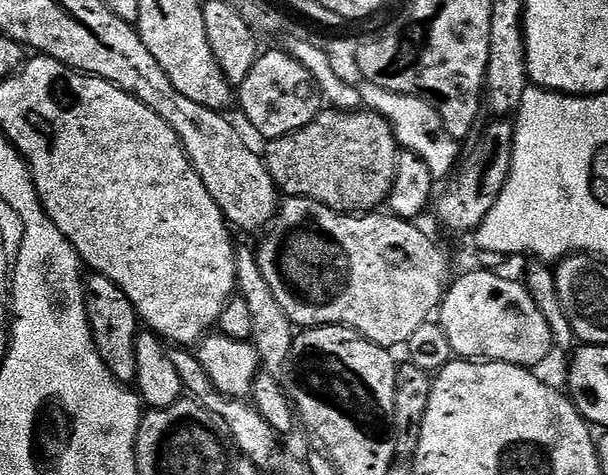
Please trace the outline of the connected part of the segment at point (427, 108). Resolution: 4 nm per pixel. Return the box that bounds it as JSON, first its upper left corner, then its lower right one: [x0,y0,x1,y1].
[321,38,462,180]

